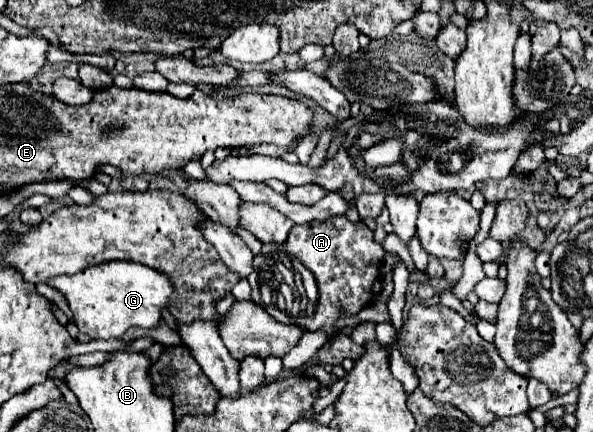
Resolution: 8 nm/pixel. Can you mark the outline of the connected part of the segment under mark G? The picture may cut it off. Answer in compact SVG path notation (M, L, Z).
M124 260L104 262L72 276L56 276L48 284L66 296L80 332L102 340L122 338L130 328L156 328L174 294L172 282L160 270Z

